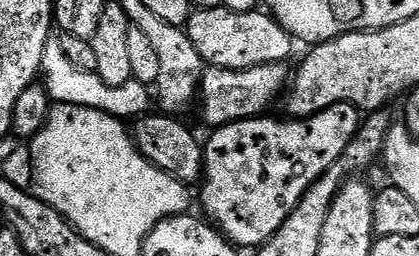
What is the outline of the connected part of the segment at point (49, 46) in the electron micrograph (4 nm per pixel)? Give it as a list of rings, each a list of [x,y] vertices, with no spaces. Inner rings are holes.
[[[50,39],[46,43],[40,67],[42,70],[42,88],[49,98],[58,105],[90,107],[94,111],[108,113],[111,117],[139,119],[149,112],[154,101],[149,86],[142,83],[131,80],[122,83],[122,87],[106,87],[106,83],[102,83],[102,79],[98,79],[96,73],[87,73],[74,67],[74,63],[70,63],[70,59],[66,59],[60,42],[56,39]]]

